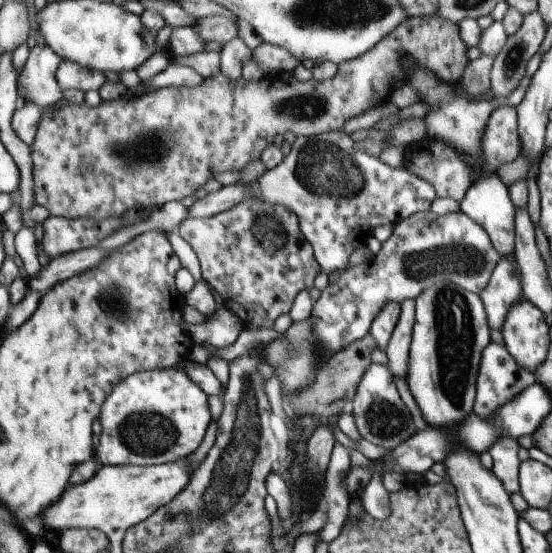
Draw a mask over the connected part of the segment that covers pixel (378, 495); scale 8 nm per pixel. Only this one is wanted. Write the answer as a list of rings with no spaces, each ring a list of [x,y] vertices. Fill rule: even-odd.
[[[381,458],[376,460],[374,475],[363,489],[360,497],[363,508],[374,519],[385,520],[391,516],[391,499],[390,492],[382,484],[383,467]]]

